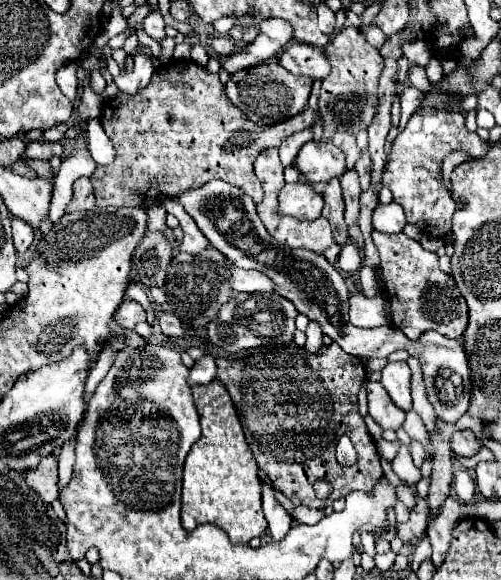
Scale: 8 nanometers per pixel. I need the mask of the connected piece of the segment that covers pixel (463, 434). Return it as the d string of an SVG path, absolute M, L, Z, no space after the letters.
M465 429L465 431L455 431L451 437L451 449L459 455L459 457L473 457L477 455L481 443L477 441L475 433Z

